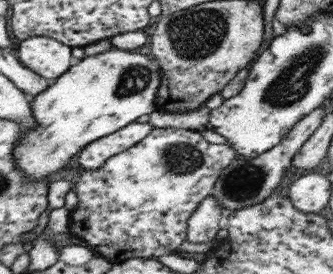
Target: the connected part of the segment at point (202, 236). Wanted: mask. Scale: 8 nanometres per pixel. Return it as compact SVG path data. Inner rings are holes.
M212 195L205 197L204 201L195 209L192 217L188 220L187 241L191 243L207 243L214 241L219 222L223 215L223 209Z

